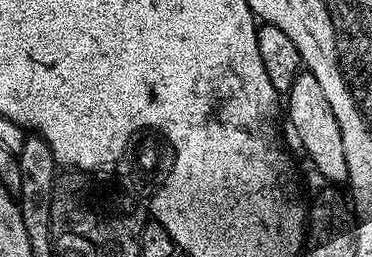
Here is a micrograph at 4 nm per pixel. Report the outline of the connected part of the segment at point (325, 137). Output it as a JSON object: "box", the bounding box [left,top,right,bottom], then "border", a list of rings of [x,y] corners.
{"box":[286,69,348,184],"border":[[[306,69],[294,77],[294,85],[290,85],[286,92],[286,119],[287,115],[296,130],[296,139],[300,142],[301,149],[308,154],[317,173],[332,183],[343,184],[348,177],[348,166],[340,126],[334,117],[334,109],[330,109],[330,101],[326,101],[326,93],[322,90],[318,77],[314,77]]]}

